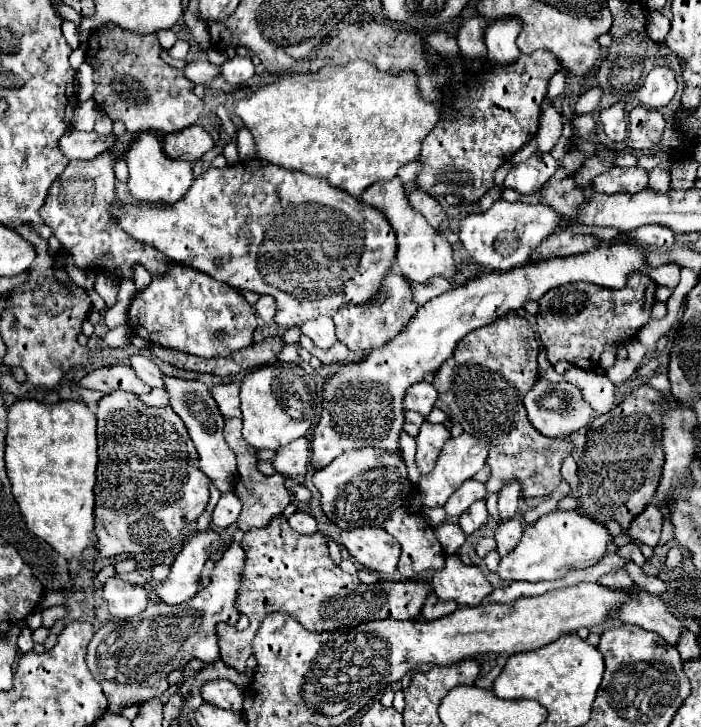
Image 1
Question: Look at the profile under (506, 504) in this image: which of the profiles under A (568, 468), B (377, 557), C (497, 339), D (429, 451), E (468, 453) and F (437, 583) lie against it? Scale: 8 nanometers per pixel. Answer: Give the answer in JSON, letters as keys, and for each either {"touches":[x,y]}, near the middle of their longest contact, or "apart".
{"A":"apart","B":"apart","C":{"touches":[511,482]},"D":"apart","E":"apart","F":"apart"}

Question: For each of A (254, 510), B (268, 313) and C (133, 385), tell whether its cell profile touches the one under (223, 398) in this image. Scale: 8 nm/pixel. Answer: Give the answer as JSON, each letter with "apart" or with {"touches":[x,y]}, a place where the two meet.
{"A":{"touches":[233,417]},"B":"apart","C":"apart"}

